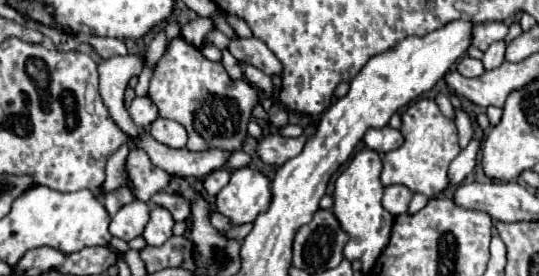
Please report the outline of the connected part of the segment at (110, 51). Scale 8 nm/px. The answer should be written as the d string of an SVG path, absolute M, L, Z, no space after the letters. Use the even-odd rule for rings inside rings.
M95 36L95 40L89 40L89 44L93 46L93 50L103 60L113 58L113 56L125 56L127 54L125 42L123 40L117 40L117 38L99 38L99 36Z

